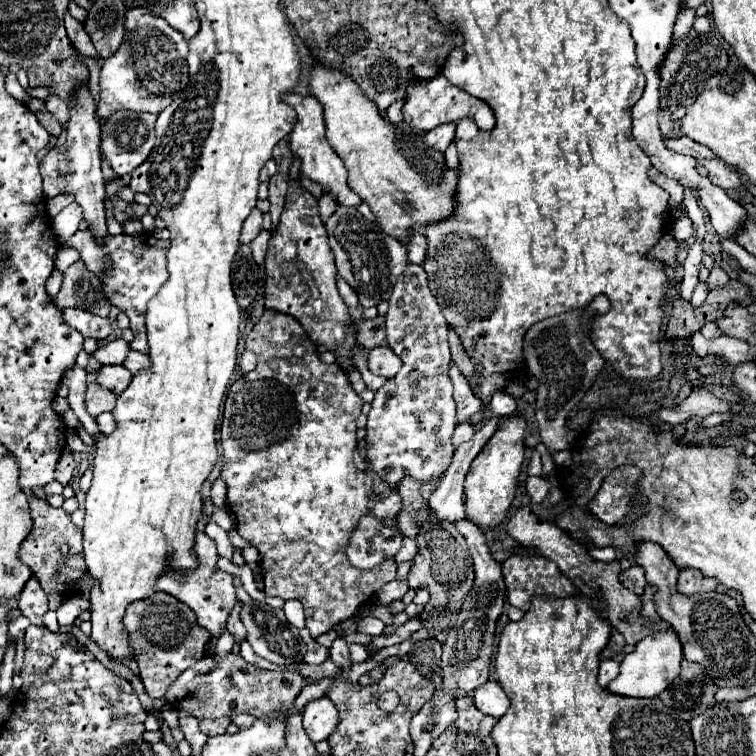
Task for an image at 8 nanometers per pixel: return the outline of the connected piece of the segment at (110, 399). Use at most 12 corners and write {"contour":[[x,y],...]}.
{"contour":[[90,383],[84,403],[92,417],[112,411],[116,395]]}

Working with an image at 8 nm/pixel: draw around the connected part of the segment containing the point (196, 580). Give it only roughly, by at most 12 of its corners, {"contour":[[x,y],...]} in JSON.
{"contour":[[196,531],[198,567],[156,581],[220,635],[236,603],[232,575],[218,569],[216,543]]}

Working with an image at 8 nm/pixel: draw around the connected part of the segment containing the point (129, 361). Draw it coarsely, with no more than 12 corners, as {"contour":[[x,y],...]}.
{"contour":[[130,349],[124,367],[130,373],[150,367],[148,355]]}

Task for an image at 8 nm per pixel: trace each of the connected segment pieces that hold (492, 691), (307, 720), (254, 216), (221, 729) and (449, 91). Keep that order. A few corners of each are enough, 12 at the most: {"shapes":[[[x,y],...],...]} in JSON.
{"shapes":[[[496,681],[474,691],[474,705],[484,715],[500,719],[510,699]],[[328,697],[308,703],[304,729],[316,743],[328,739],[338,709]],[[258,209],[246,217],[240,243],[250,243],[262,231],[262,213]],[[228,717],[200,721],[208,737],[226,733]],[[442,73],[412,79],[404,121],[420,131],[466,115],[482,131],[496,123],[486,101]]]}

